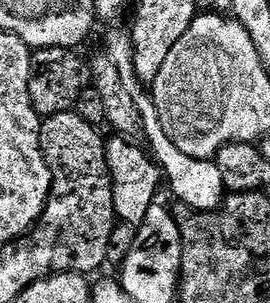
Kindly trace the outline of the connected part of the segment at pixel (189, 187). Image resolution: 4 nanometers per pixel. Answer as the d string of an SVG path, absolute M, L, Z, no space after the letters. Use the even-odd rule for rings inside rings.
M133 64L122 65L122 78L124 87L128 87L128 91L132 91L132 99L136 99L136 107L140 107L144 137L145 140L150 140L149 152L157 161L158 168L162 170L165 184L167 186L170 184L171 191L186 204L183 206L189 207L191 210L213 211L217 209L228 193L224 187L224 179L220 179L220 167L216 167L213 160L201 161L192 159L192 155L184 155L184 151L180 151L180 147L176 147L176 143L172 143L172 139L168 139L168 135L160 123L160 115L154 106L153 96L148 92L147 86L142 84L138 74L134 72Z

